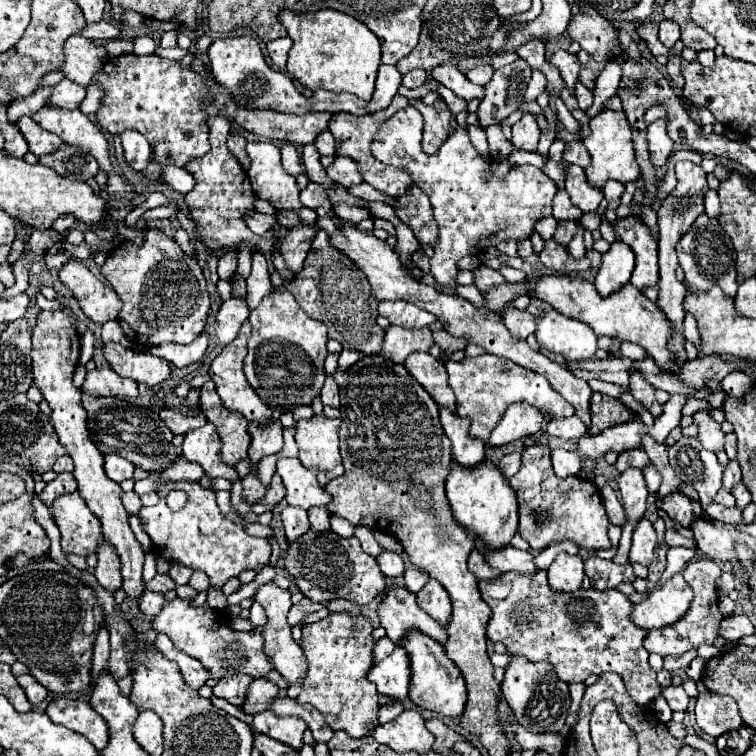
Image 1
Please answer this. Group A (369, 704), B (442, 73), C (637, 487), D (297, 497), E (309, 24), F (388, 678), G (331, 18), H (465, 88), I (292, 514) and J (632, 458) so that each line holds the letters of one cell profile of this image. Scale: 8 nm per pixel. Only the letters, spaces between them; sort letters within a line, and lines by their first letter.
A
B H
C
D
E G
F
I
J

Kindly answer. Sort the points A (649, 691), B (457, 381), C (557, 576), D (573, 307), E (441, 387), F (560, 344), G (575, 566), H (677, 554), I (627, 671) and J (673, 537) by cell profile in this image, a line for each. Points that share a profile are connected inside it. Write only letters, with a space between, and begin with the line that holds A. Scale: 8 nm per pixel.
A I
B
C G
D
E
F
H
J

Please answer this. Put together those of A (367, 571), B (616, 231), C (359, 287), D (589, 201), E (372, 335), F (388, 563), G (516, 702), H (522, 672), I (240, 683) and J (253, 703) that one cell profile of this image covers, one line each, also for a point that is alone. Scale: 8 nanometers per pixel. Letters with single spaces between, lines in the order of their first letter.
A
B
C E
D
F
G H
I
J

